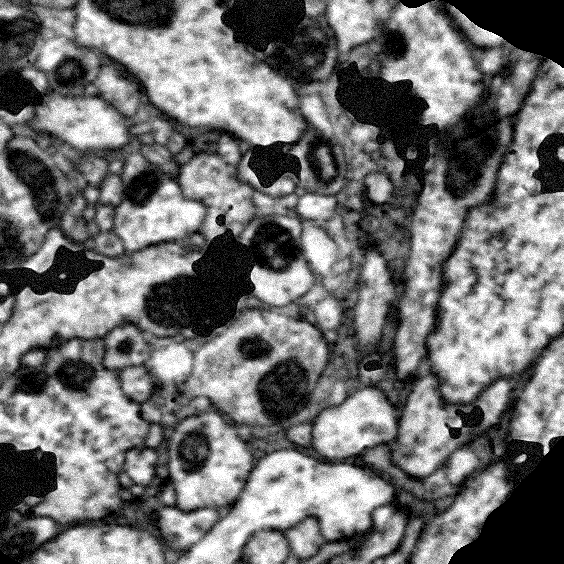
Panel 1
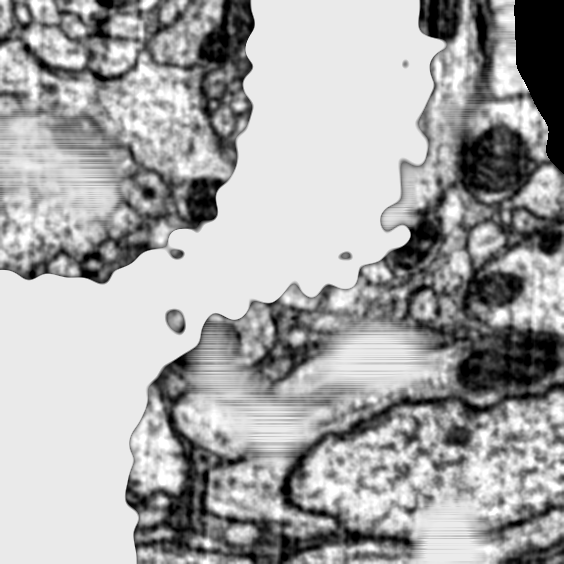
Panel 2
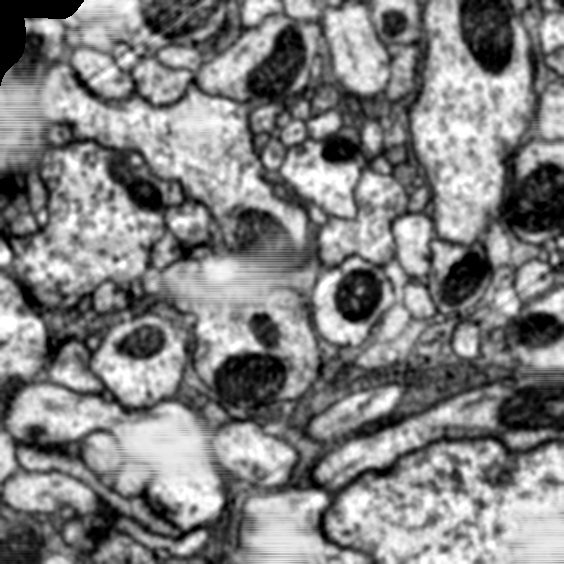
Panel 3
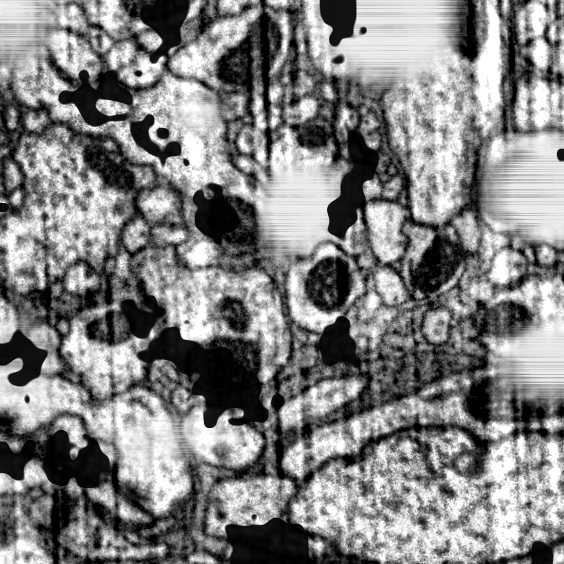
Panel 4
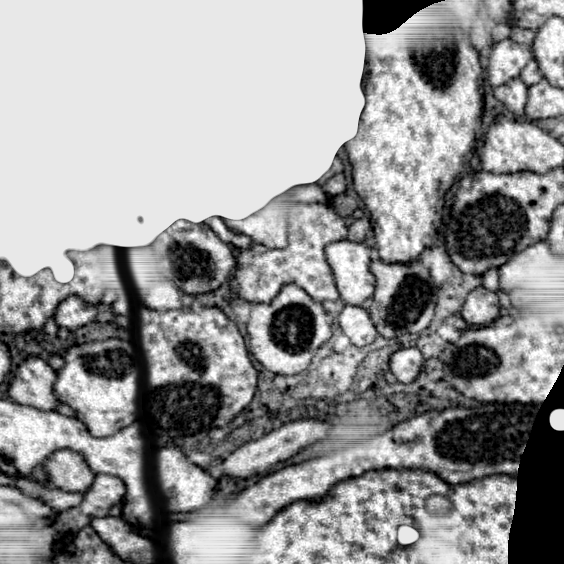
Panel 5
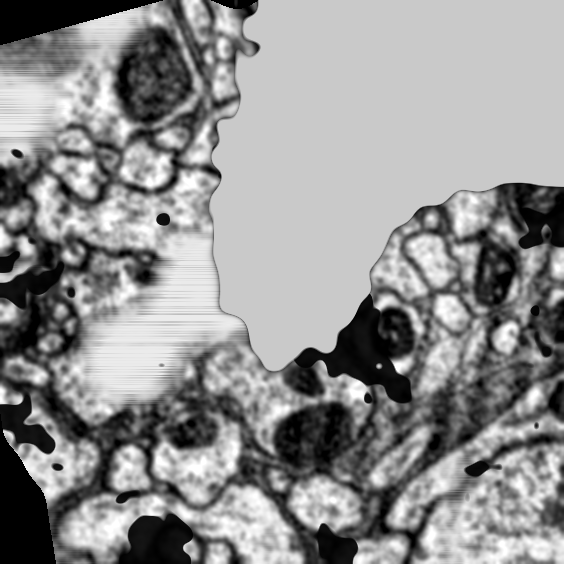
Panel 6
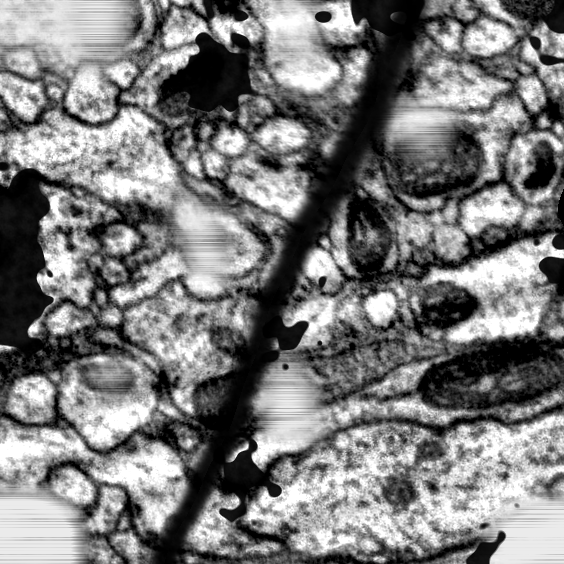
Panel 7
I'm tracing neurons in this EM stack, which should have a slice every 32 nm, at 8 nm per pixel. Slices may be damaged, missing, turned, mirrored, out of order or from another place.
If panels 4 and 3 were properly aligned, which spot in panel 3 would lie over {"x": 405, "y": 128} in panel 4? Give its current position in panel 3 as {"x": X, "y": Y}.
{"x": 430, "y": 140}

